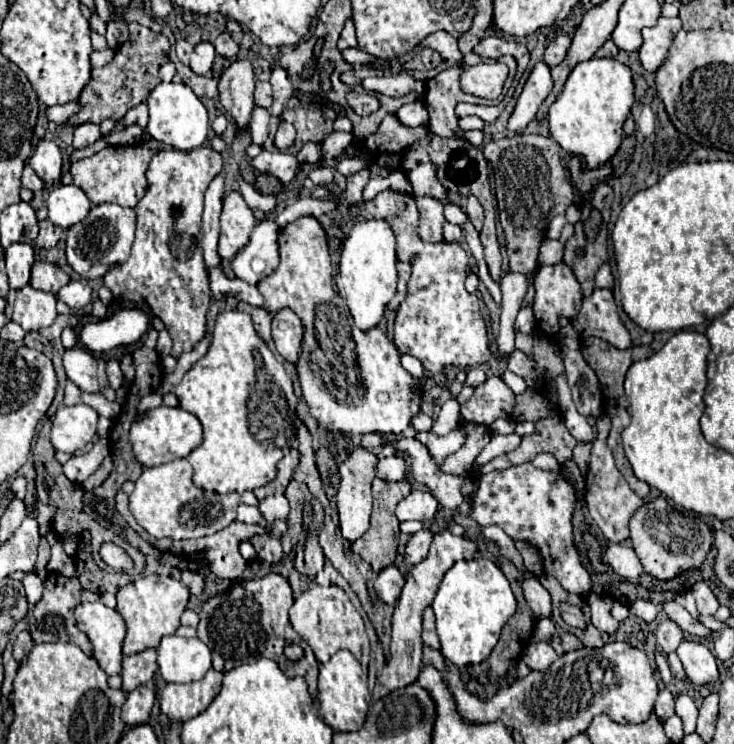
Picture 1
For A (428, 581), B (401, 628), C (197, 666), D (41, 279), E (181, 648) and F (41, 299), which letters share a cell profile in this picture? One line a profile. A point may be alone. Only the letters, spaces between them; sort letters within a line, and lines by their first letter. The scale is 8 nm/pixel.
A B
C E
D
F

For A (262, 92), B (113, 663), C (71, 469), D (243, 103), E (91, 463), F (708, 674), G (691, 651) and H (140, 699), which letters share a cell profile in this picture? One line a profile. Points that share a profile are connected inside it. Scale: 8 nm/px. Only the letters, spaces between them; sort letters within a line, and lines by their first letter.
A
B
C E
D
F G
H

